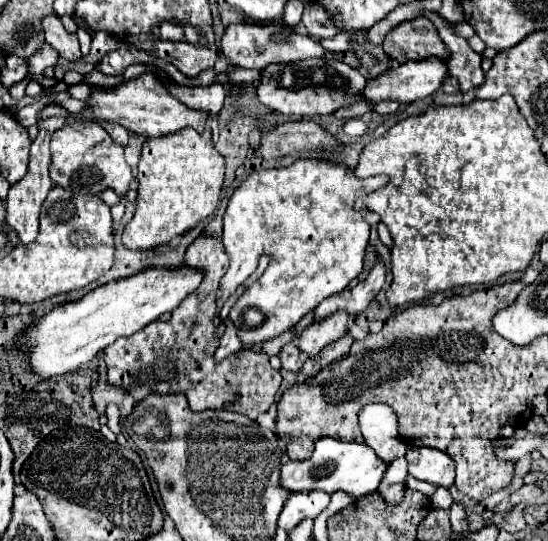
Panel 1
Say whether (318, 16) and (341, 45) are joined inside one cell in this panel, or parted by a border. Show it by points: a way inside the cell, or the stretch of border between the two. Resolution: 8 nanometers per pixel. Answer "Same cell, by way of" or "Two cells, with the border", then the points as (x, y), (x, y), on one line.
Two cells, with the border (319, 40), (333, 39), (334, 37), (337, 37), (340, 33), (345, 33), (346, 31)

